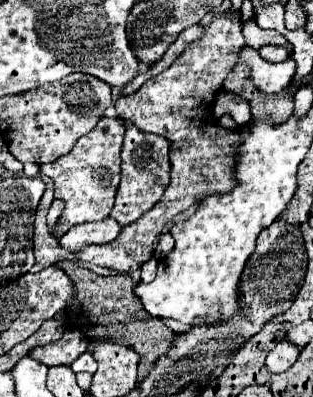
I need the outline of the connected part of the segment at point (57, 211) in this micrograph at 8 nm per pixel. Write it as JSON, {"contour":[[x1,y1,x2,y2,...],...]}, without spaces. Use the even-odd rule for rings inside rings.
{"contour":[[55,199,53,201,53,205,51,205,51,209,49,209,49,213,47,213,47,225,49,225,49,231,55,231,55,223,59,221,59,217,61,217,61,213,63,213,63,201,61,199]]}

